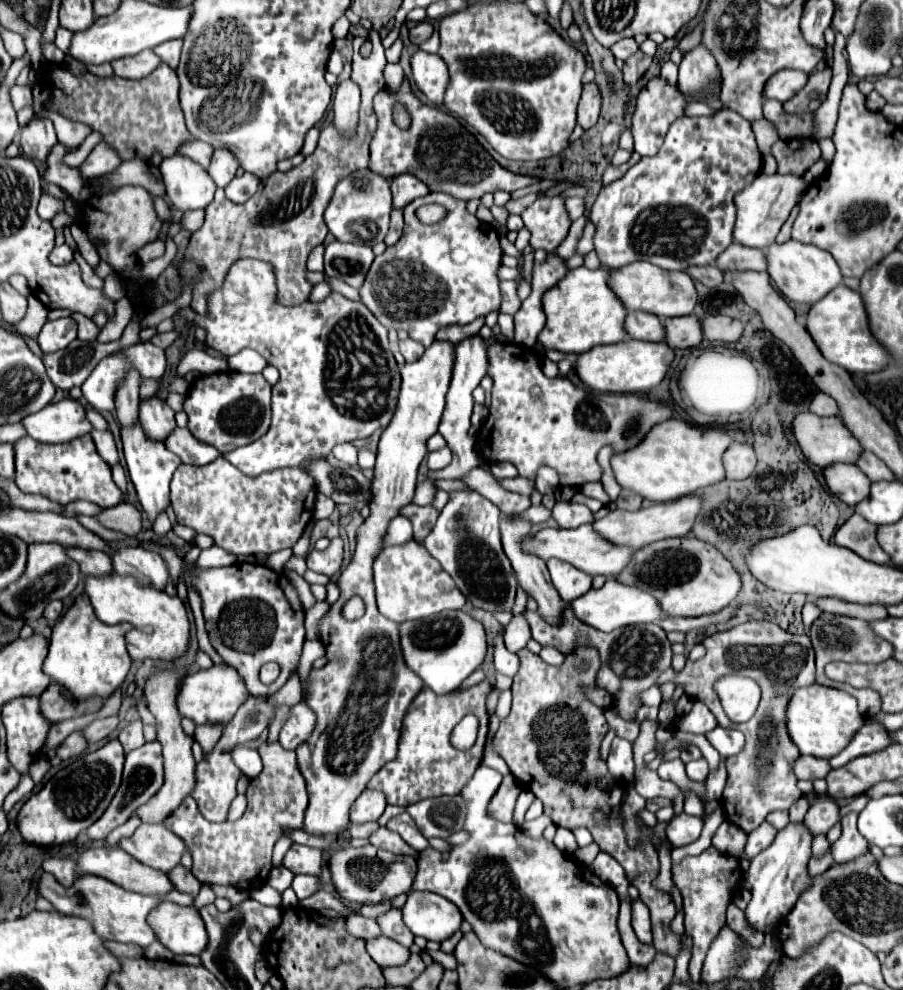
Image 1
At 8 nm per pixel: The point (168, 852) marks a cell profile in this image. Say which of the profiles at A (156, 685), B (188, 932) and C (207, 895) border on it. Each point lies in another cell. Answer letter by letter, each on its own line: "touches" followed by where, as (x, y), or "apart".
A: touches (152, 823)
B: apart
C: apart

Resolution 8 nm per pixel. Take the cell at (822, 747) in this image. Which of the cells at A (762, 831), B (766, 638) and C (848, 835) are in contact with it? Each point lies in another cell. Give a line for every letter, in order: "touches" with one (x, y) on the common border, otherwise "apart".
A: apart
B: touches (786, 717)
C: apart

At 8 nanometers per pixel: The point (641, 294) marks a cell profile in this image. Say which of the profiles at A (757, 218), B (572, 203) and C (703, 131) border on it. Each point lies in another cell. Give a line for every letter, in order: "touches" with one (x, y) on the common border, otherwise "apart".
A: apart
B: apart
C: touches (649, 263)

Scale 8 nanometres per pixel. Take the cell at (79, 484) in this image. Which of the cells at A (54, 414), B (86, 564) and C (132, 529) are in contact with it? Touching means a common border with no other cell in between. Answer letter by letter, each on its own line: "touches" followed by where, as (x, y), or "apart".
A: touches (56, 443)
B: apart
C: touches (111, 506)

